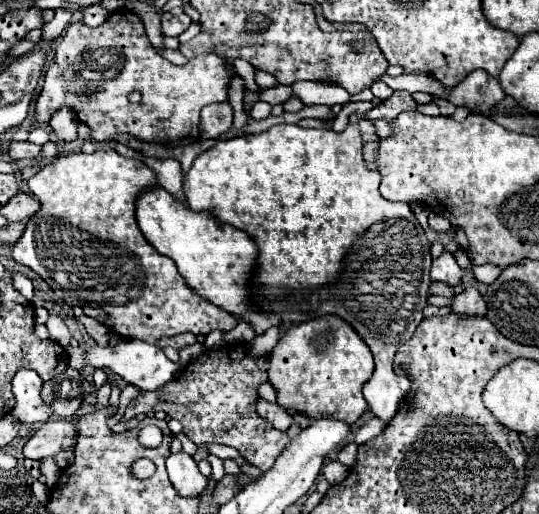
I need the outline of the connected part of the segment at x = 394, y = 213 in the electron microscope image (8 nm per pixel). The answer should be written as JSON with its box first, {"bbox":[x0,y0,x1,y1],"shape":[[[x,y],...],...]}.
{"bbox":[183,123,431,425],"shape":[[[349,123],[343,133],[335,133],[331,129],[327,129],[327,131],[325,129],[305,129],[299,125],[275,125],[263,133],[257,133],[257,135],[247,135],[247,137],[241,135],[241,137],[233,137],[227,141],[219,141],[215,147],[197,155],[193,161],[193,167],[183,173],[183,191],[185,191],[187,203],[193,211],[207,211],[209,209],[209,211],[213,211],[213,215],[219,221],[231,223],[233,227],[243,229],[245,233],[249,233],[251,239],[255,239],[255,243],[259,247],[259,263],[255,265],[255,271],[251,275],[253,285],[249,285],[251,305],[255,309],[259,309],[263,313],[277,315],[287,325],[311,321],[311,319],[317,319],[317,317],[327,315],[327,313],[339,315],[347,323],[353,325],[353,329],[363,337],[363,341],[369,345],[369,349],[375,357],[375,371],[373,371],[373,377],[363,385],[363,397],[369,403],[369,411],[387,425],[397,415],[401,399],[411,389],[411,381],[407,377],[393,373],[393,357],[397,353],[397,347],[413,337],[417,325],[423,319],[421,311],[427,305],[427,291],[431,285],[431,279],[429,279],[429,269],[431,269],[429,247],[431,247],[431,243],[427,241],[427,237],[425,237],[425,233],[423,233],[423,229],[421,229],[421,225],[419,225],[409,203],[391,203],[391,201],[381,197],[381,193],[379,193],[381,175],[377,171],[367,169],[363,155],[361,155],[361,147],[363,147],[363,139],[361,139],[361,131],[359,131],[357,123]]]}

